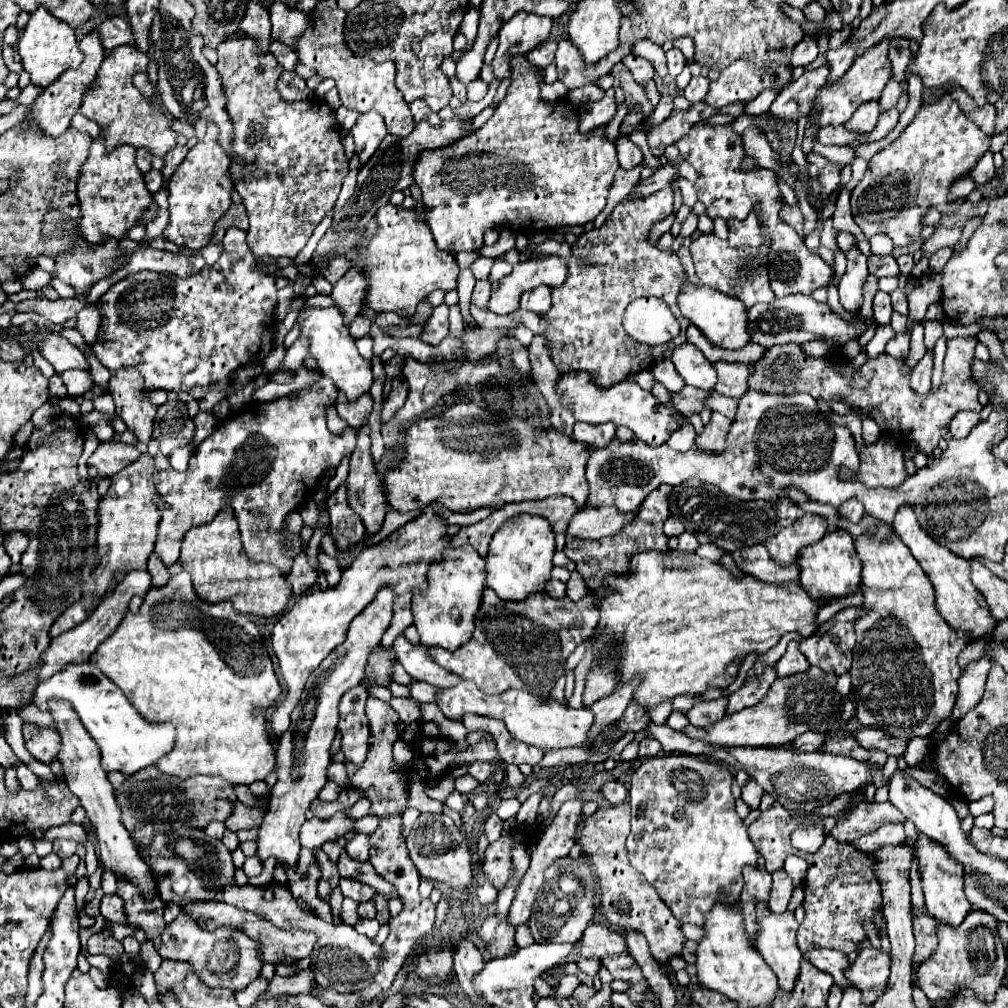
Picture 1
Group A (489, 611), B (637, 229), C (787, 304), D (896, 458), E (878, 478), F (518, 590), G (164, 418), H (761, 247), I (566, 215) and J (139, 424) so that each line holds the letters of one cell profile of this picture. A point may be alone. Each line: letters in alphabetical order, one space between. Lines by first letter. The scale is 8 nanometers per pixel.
A
B
C
D E
F
G
H
I
J

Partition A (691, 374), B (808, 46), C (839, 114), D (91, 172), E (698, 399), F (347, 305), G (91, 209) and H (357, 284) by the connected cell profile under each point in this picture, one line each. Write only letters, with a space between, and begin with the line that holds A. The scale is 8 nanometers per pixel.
A
B
C
D G
E
F H

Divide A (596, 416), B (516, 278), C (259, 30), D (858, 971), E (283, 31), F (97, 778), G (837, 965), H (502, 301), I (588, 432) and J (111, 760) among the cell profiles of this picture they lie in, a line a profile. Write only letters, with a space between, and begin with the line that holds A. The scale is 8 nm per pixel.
A
B H
C
D
E
F
G
I
J

